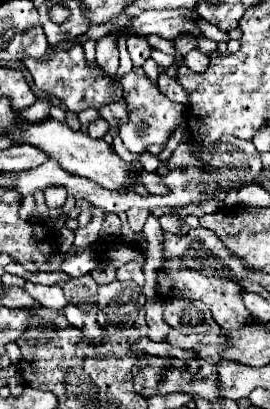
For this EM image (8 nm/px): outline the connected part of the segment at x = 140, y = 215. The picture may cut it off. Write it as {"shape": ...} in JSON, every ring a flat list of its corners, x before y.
{"shape":[[131,208,131,210,127,210,127,216,129,216,129,224,131,224,133,232,141,232,143,224,145,224,145,220,149,216,149,212,143,210,143,208]]}

